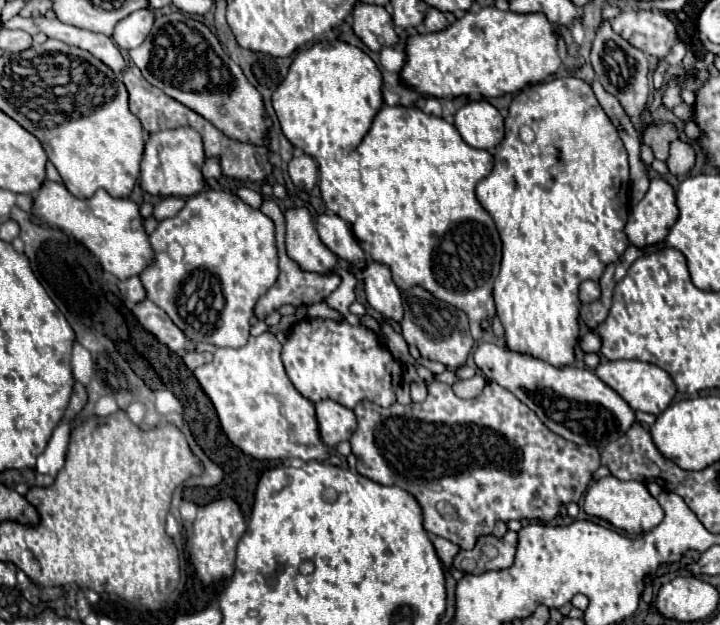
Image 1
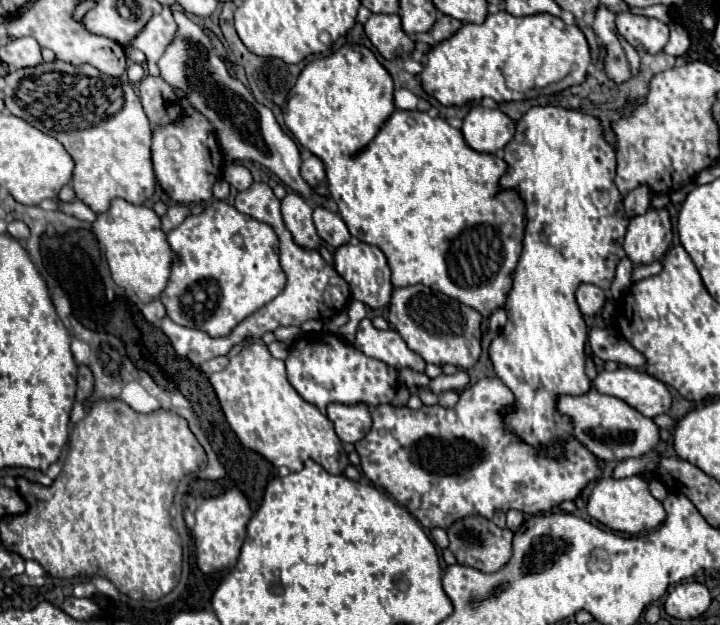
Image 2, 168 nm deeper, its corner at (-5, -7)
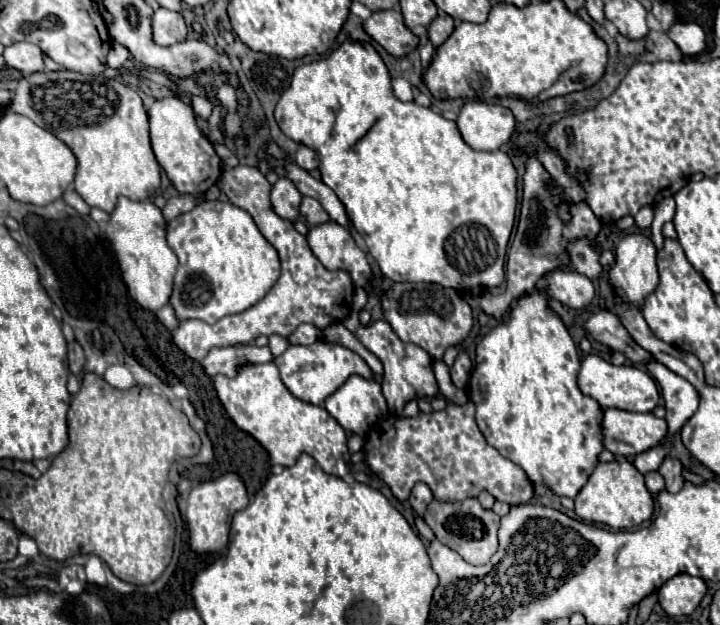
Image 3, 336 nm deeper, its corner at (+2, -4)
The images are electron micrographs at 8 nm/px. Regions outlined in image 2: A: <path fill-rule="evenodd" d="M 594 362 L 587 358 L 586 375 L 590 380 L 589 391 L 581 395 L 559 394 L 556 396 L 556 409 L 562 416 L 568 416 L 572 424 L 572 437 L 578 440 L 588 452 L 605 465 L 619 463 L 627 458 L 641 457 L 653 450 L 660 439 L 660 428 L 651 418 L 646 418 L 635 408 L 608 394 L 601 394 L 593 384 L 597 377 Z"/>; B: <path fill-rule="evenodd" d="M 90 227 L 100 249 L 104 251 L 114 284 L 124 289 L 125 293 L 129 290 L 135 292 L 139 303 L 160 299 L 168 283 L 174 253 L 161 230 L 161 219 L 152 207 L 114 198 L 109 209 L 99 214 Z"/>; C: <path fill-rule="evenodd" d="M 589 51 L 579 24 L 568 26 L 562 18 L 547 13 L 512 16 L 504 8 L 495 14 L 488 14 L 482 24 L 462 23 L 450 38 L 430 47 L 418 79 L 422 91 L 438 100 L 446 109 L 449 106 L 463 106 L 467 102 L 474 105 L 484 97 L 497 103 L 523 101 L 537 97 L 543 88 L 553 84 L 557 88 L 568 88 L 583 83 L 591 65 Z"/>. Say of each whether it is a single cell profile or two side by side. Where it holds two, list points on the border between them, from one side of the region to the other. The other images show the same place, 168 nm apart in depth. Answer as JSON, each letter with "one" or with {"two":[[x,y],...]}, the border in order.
{"A":"one","B":"one","C":"one"}

